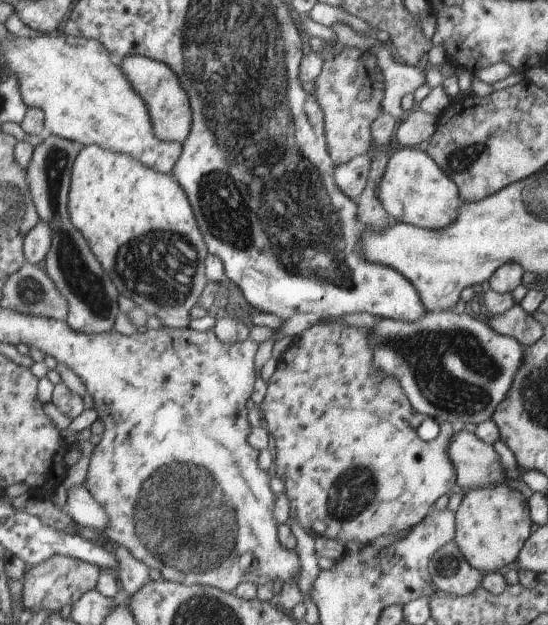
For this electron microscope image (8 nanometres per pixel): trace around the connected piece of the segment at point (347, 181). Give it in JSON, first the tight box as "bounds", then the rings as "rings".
{"bounds":[335,154,371,200],"rings":[[[369,154],[358,155],[346,163],[338,164],[335,185],[348,199],[356,200],[362,195],[370,176],[371,158]]]}

